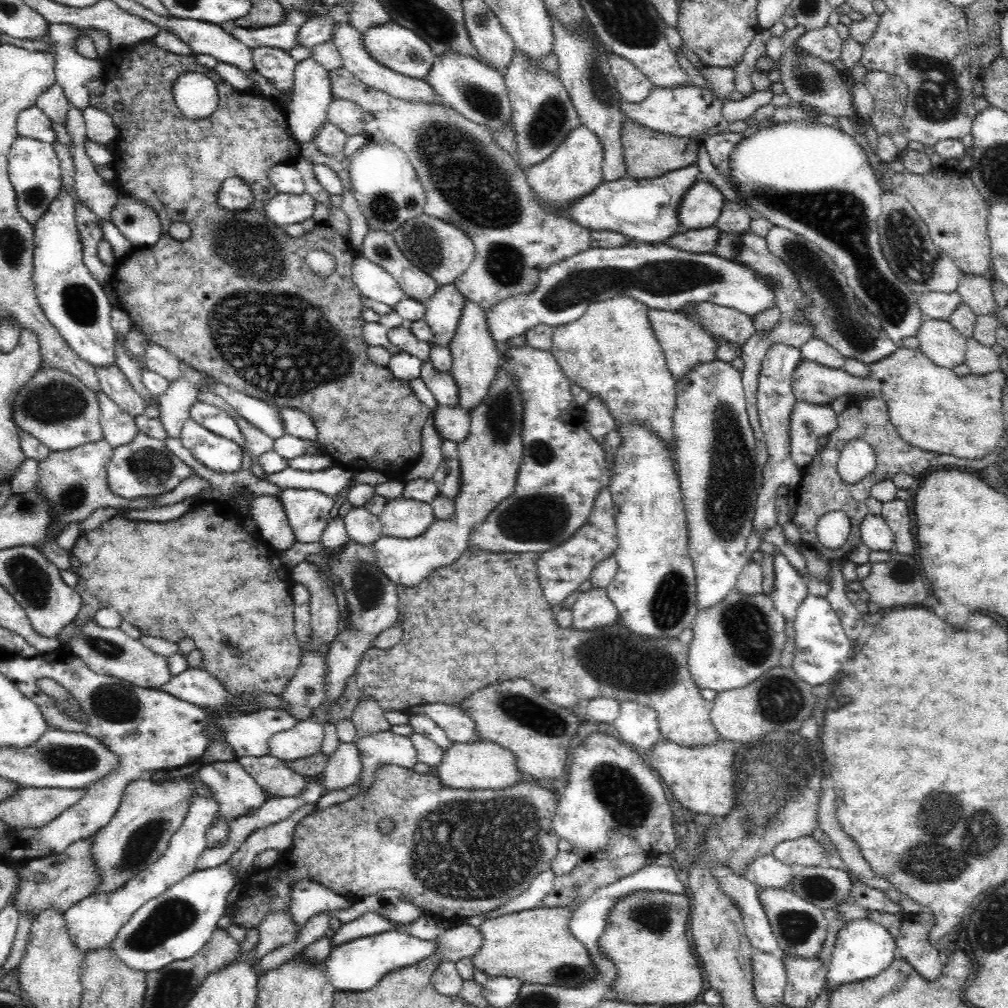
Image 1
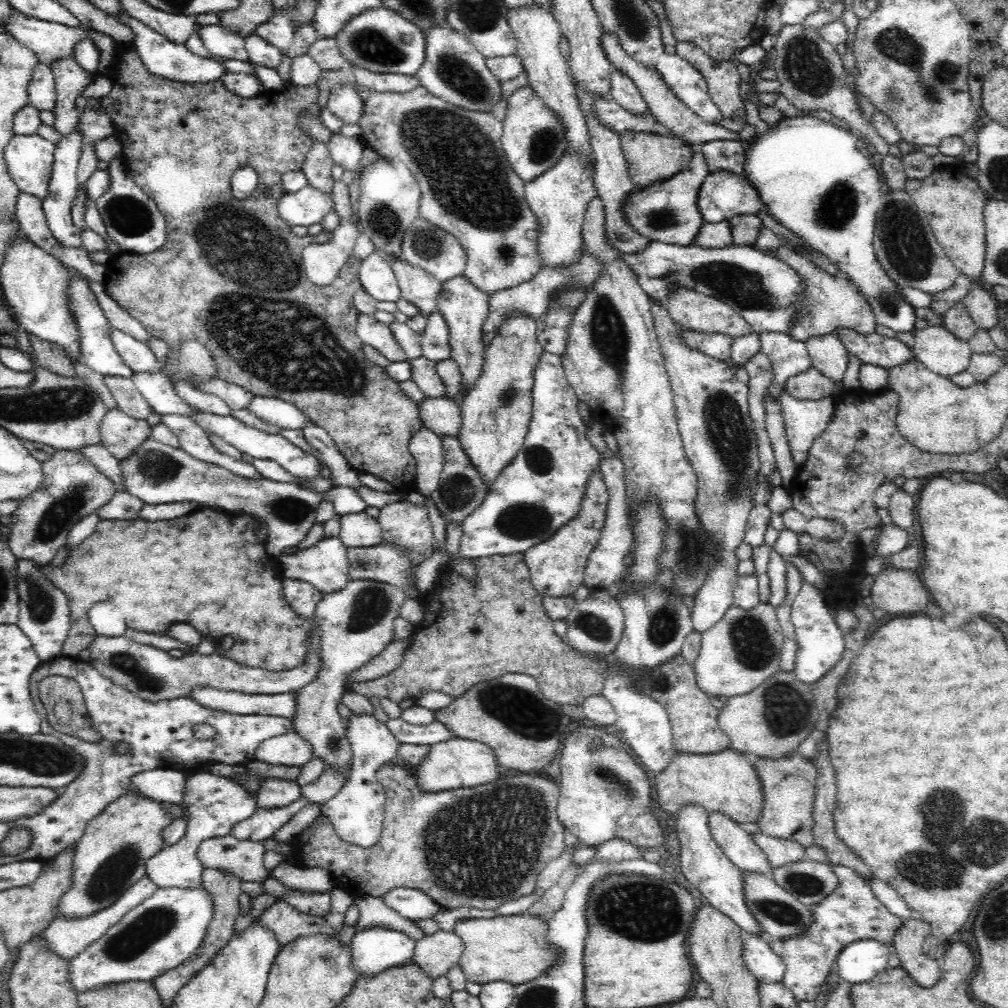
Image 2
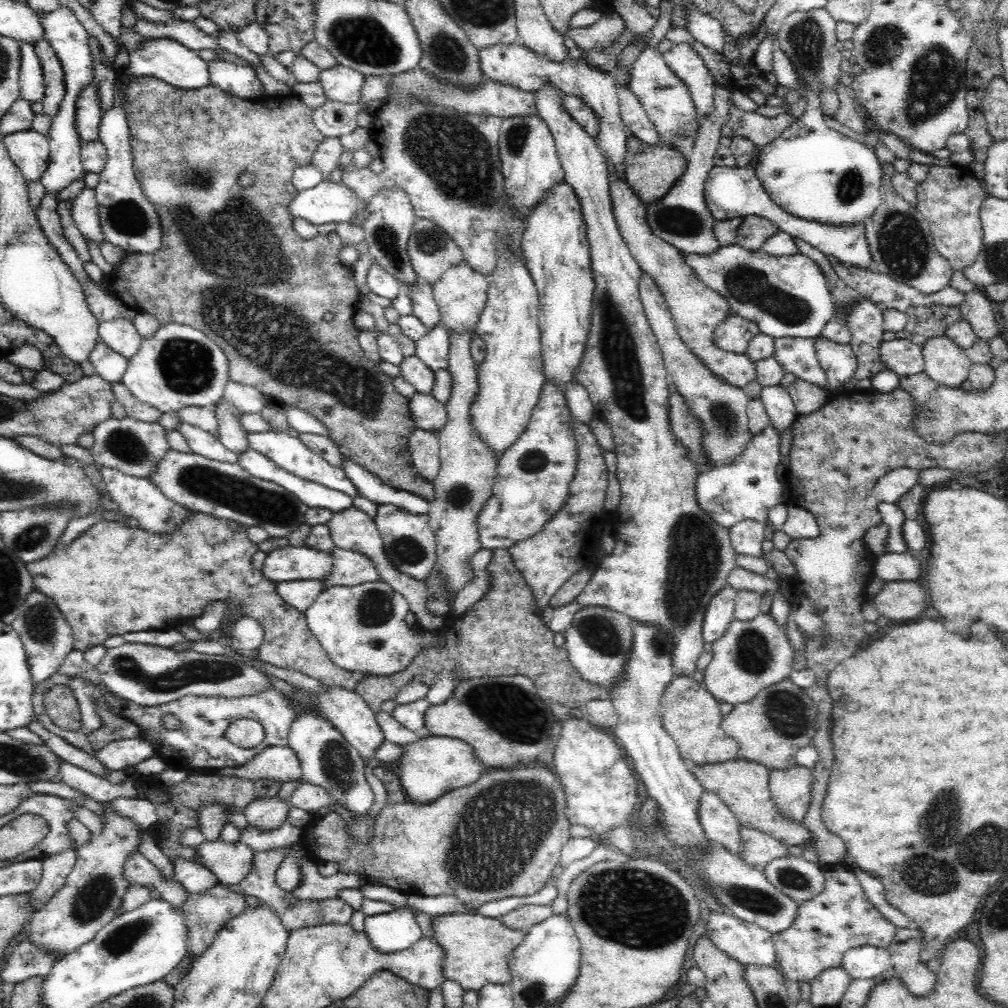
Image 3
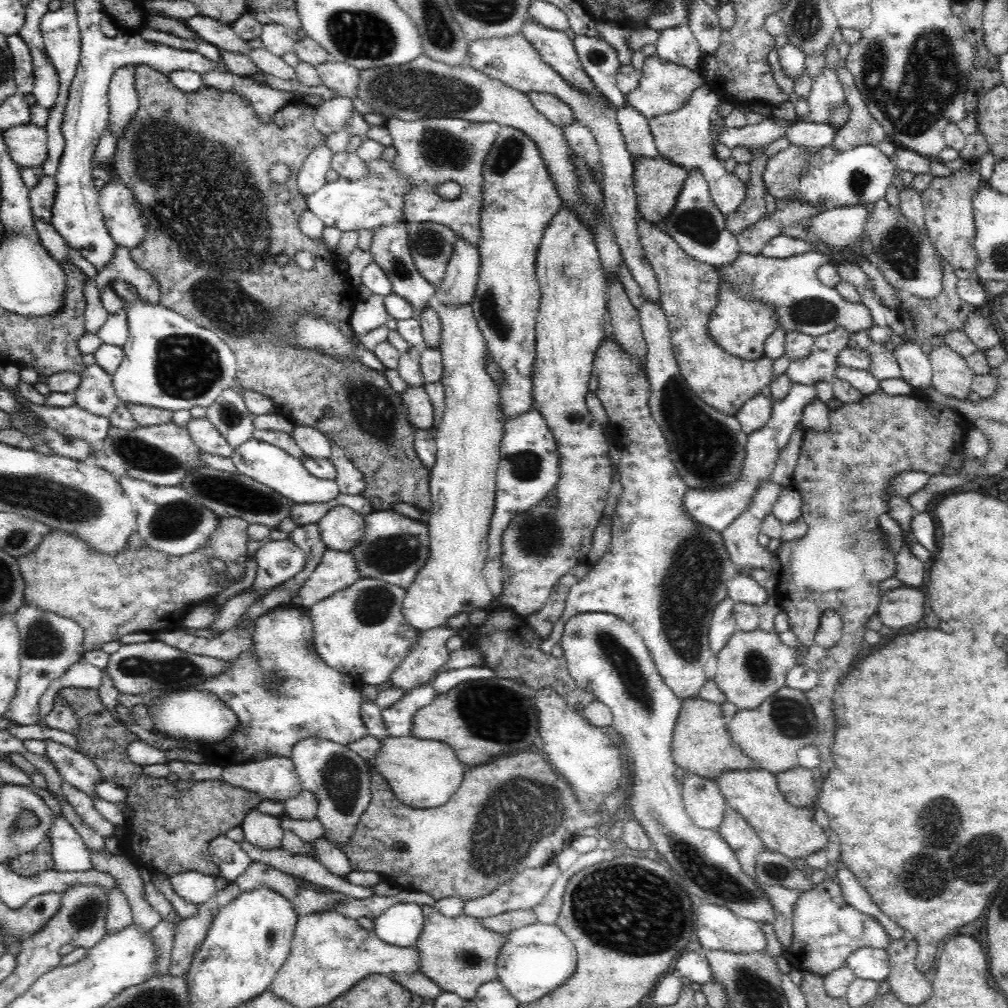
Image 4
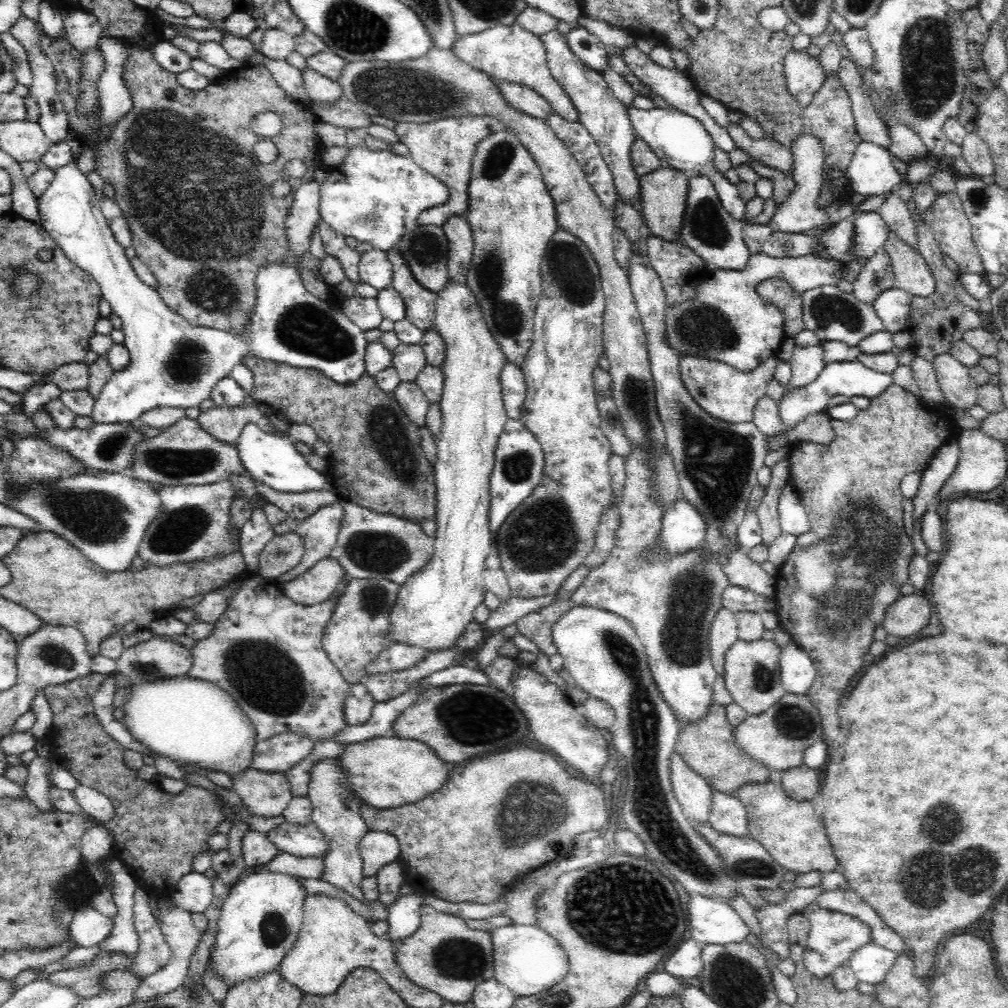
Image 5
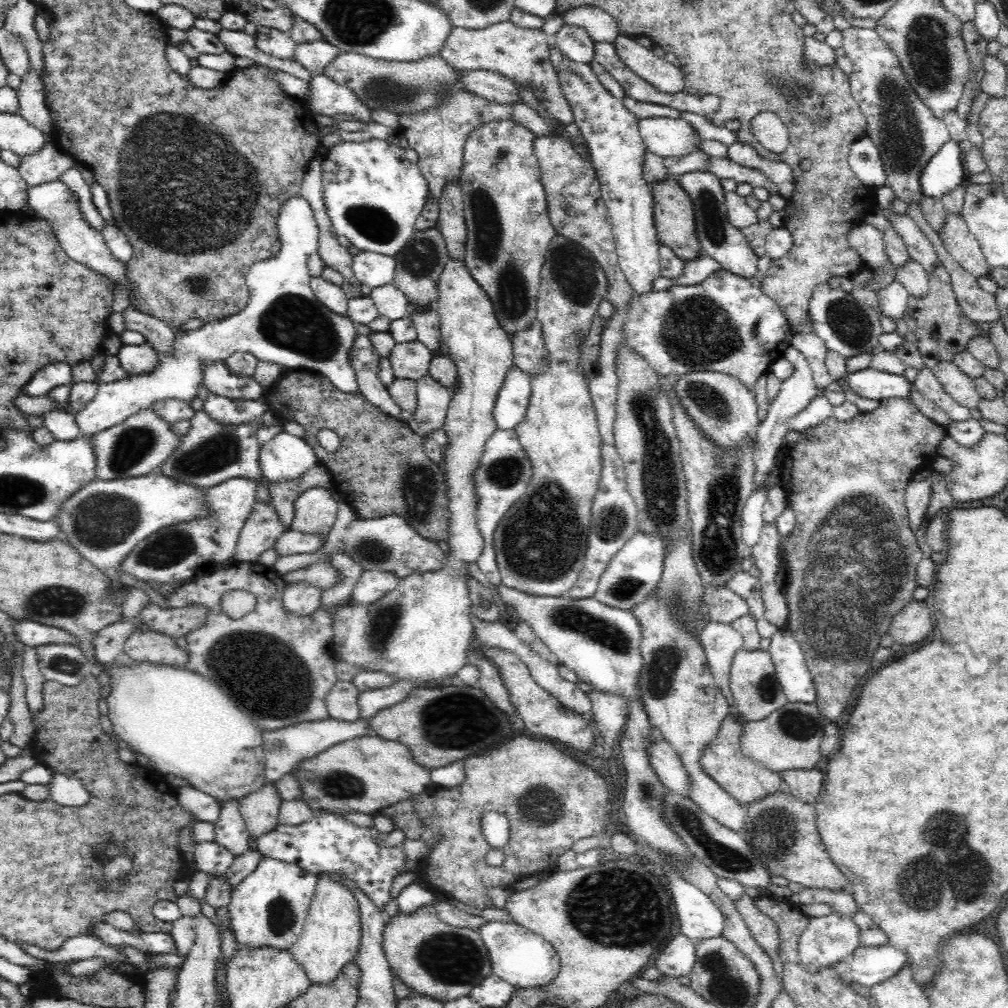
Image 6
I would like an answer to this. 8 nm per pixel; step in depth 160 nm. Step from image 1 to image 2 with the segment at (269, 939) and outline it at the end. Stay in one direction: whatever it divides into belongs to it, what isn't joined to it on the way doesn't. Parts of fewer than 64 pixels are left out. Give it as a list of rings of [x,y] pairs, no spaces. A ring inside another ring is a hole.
[[[340,888],[332,890],[331,913],[308,915],[293,907],[278,904],[269,907],[258,918],[258,924],[276,935],[278,950],[297,938],[308,935],[336,935],[344,926],[344,913],[354,899]]]

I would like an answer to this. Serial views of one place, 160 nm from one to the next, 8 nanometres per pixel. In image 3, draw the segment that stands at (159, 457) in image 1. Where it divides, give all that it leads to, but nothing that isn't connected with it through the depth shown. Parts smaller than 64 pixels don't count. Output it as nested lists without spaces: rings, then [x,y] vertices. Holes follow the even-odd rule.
[[[171,449],[146,476],[166,499],[190,512],[214,515],[246,527],[263,527],[270,538],[287,538],[306,522],[308,507],[297,496],[275,482],[248,474],[240,463],[215,461],[194,453]]]

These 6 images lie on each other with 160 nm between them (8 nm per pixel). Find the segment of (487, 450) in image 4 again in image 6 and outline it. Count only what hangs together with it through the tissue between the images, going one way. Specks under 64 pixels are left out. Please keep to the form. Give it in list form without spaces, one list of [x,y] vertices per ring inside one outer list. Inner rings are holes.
[[[449,259],[439,276],[435,307],[439,315],[440,341],[446,353],[456,365],[458,382],[451,390],[446,418],[442,430],[446,433],[448,444],[443,447],[444,482],[446,483],[446,506],[449,513],[448,553],[445,553],[442,566],[438,570],[426,573],[414,573],[402,579],[392,593],[380,598],[371,605],[354,605],[352,601],[344,601],[333,610],[334,634],[331,638],[330,651],[336,662],[343,661],[350,665],[365,667],[374,672],[385,672],[395,678],[410,682],[436,682],[444,676],[454,676],[460,668],[467,664],[466,653],[472,646],[475,637],[471,621],[472,606],[470,589],[468,589],[468,568],[477,564],[484,552],[484,537],[478,529],[476,519],[477,494],[475,493],[475,475],[484,445],[496,430],[497,424],[493,417],[496,399],[504,382],[506,372],[513,364],[513,344],[508,333],[500,329],[494,314],[490,297],[468,273],[465,263]]]

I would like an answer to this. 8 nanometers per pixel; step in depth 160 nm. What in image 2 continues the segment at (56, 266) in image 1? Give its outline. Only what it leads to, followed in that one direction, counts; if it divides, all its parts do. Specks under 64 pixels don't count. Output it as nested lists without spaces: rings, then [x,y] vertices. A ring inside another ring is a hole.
[[[78,129],[77,133],[62,137],[60,142],[55,145],[54,172],[52,172],[52,180],[50,180],[50,186],[48,186],[47,197],[42,202],[46,226],[64,249],[82,247],[80,230],[74,224],[73,216],[71,215],[71,208],[73,207],[79,184],[77,180],[77,167],[79,166],[80,146],[82,146],[81,129]],[[65,264],[62,265],[68,269],[69,284],[66,286],[66,290],[64,290],[64,295],[66,295],[67,310],[69,310],[74,325],[78,329],[78,345],[80,345],[81,359],[92,370],[95,370],[102,376],[120,376],[124,378],[133,376],[132,369],[127,364],[124,364],[122,357],[117,353],[111,335],[112,325],[108,323],[97,296],[91,291],[86,278],[80,275],[74,268],[65,266]]]

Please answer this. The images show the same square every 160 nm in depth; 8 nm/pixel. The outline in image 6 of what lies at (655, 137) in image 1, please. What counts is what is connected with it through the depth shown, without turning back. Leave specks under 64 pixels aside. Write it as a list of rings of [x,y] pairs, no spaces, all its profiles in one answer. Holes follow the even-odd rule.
[[[668,177],[651,185],[654,228],[659,244],[669,246],[678,258],[692,260],[701,253],[700,243],[694,234],[694,207],[688,193],[680,187],[679,178]]]

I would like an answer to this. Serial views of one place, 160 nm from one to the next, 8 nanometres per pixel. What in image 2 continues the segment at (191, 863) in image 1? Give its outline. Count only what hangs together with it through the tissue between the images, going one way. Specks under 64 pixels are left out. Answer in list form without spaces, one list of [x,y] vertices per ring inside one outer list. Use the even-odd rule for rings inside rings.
[[[146,875],[140,879],[136,884],[133,884],[120,898],[114,901],[114,904],[88,914],[88,916],[80,916],[80,918],[66,918],[65,916],[57,916],[46,930],[43,930],[43,940],[47,942],[47,946],[51,948],[58,956],[66,960],[72,960],[77,954],[86,950],[90,943],[96,942],[101,936],[106,934],[106,931],[114,926],[120,919],[133,908],[136,908],[145,898],[148,898],[157,888],[149,876]]]

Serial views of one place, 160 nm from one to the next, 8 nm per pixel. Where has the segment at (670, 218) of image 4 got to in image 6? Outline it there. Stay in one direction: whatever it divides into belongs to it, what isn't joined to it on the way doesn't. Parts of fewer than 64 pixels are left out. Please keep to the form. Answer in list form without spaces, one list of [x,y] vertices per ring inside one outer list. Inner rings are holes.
[[[702,171],[690,172],[678,178],[680,187],[688,193],[694,207],[694,234],[700,243],[701,252],[714,258],[722,269],[750,278],[756,272],[758,257],[741,229],[732,226],[727,217],[725,191],[720,180],[714,174]]]

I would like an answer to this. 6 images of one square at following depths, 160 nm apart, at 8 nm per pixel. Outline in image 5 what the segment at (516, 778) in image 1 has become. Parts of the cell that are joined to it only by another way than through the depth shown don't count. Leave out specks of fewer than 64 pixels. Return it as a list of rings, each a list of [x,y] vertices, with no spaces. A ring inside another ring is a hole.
[[[400,736],[350,743],[339,756],[339,764],[362,804],[384,809],[417,803],[438,794],[447,784],[450,772],[447,763],[440,760],[425,742]]]

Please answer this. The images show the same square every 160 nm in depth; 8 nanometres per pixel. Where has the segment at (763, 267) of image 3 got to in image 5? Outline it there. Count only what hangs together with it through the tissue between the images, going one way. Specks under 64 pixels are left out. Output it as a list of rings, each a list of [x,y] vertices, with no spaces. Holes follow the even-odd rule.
[[[837,286],[806,291],[801,297],[804,328],[813,330],[822,343],[838,341],[856,346],[866,336],[885,329],[873,305],[860,302],[853,293],[842,292]]]

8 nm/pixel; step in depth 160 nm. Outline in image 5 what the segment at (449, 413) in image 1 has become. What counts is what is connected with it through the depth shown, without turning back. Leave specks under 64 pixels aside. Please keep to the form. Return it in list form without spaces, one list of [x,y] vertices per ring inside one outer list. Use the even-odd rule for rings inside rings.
[[[401,382],[398,388],[393,390],[392,396],[400,403],[400,406],[414,424],[419,427],[425,426],[430,402],[419,384]]]

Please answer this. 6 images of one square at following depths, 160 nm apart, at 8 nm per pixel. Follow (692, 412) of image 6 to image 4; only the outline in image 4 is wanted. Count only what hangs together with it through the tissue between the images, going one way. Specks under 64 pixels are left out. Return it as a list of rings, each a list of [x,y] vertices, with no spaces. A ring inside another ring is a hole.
[[[636,212],[636,231],[638,231],[638,241],[642,245],[644,257],[650,263],[655,272],[659,289],[661,292],[661,308],[668,321],[670,329],[670,342],[674,351],[679,371],[687,382],[687,385],[700,397],[706,404],[719,410],[721,413],[735,415],[742,404],[759,400],[759,392],[764,386],[771,383],[772,378],[772,359],[762,355],[756,360],[744,360],[733,354],[728,354],[723,348],[712,340],[709,333],[709,321],[712,312],[716,310],[716,303],[719,297],[718,273],[712,265],[705,262],[698,262],[695,258],[688,256],[678,243],[663,232],[659,224],[646,221]]]

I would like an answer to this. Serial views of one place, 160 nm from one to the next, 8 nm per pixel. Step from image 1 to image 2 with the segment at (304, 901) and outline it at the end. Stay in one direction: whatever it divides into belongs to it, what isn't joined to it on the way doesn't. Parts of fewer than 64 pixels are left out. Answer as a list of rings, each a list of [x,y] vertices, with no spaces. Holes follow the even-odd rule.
[[[284,859],[278,866],[272,868],[269,876],[280,881],[284,885],[284,889],[288,891],[325,893],[332,892],[335,887],[330,871],[321,868],[295,867]]]

